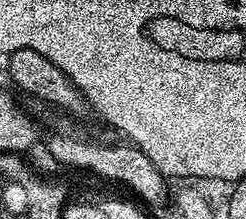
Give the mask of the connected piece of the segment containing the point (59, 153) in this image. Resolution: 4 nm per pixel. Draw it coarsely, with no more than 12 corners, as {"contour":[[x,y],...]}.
{"contour":[[55,134],[55,162],[128,186],[155,202],[164,174],[134,144],[105,146]]}

